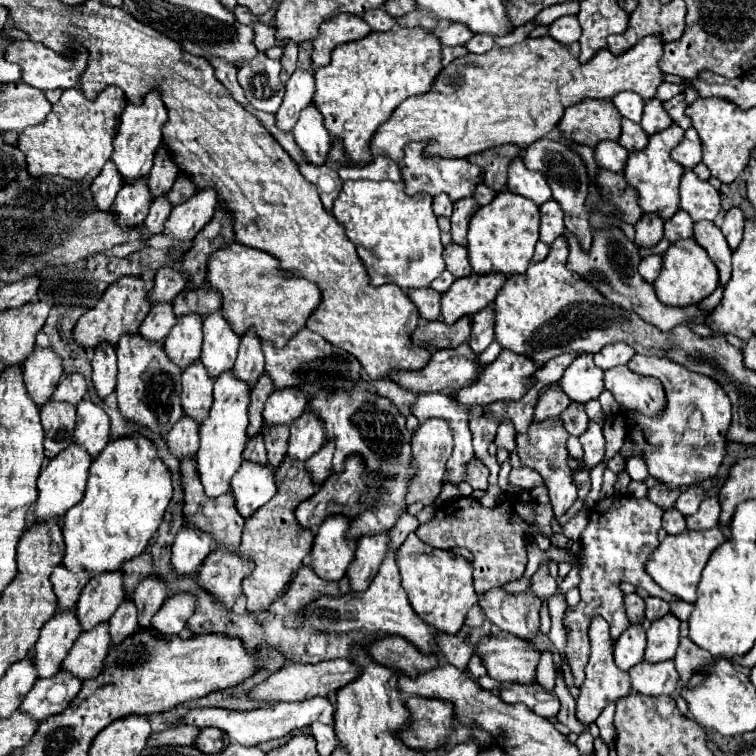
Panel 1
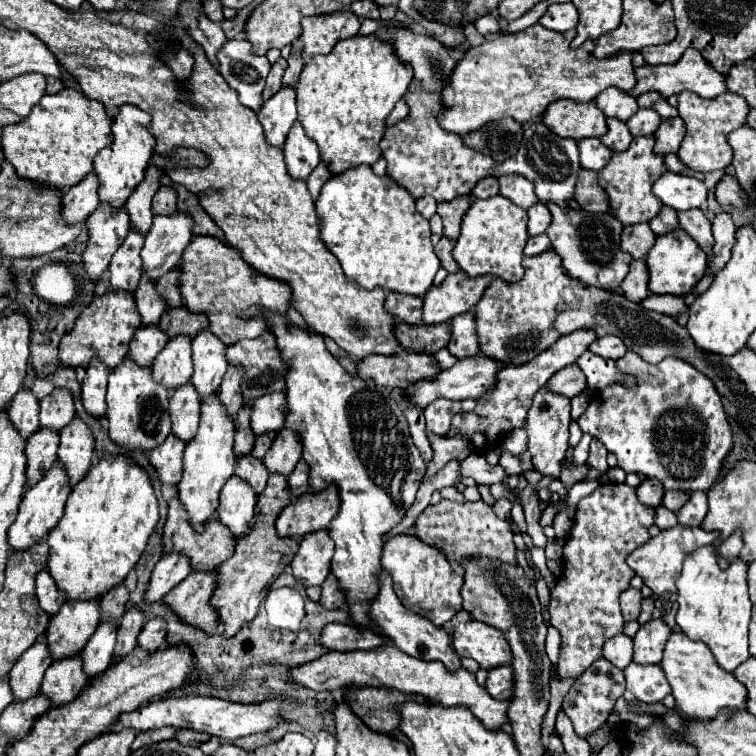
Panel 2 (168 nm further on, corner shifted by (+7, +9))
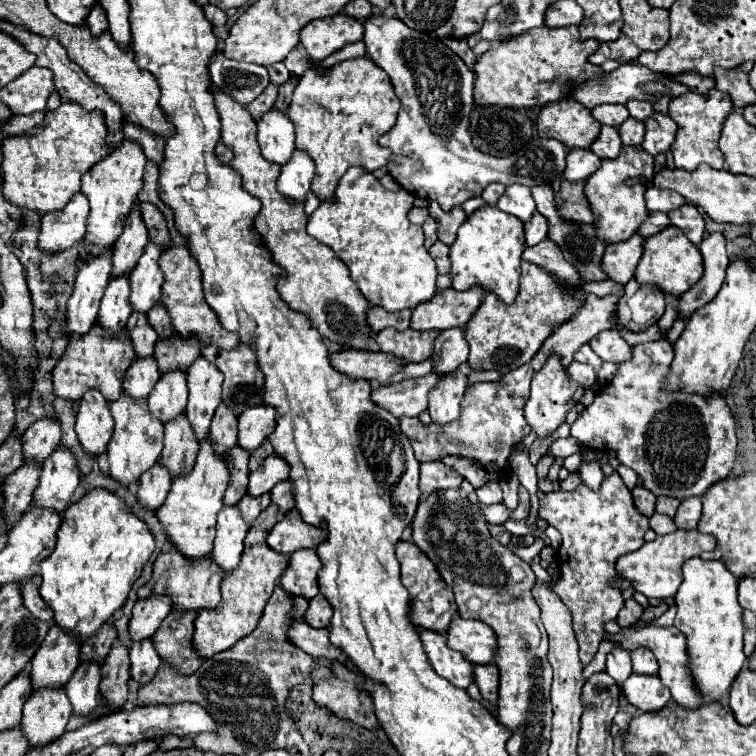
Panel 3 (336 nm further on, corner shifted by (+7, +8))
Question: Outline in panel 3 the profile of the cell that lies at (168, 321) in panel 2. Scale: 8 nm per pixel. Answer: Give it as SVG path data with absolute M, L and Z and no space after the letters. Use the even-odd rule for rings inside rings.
M173 336L169 340L159 340L153 352L157 360L157 368L161 374L171 370L185 372L193 360L199 358L199 340L197 338L179 338Z

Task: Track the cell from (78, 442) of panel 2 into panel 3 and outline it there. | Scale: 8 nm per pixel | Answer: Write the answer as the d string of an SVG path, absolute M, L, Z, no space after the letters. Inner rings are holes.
M57 448L41 466L41 484L37 484L37 492L33 492L33 504L39 504L37 508L63 512L77 486L79 468L73 454Z

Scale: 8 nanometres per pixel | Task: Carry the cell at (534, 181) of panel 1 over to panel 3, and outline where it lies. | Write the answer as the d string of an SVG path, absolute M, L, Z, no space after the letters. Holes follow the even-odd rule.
M511 184L511 186L507 186L505 194L497 202L497 208L507 214L517 216L521 222L527 222L535 212L535 200L533 200L529 188L521 186L521 184Z

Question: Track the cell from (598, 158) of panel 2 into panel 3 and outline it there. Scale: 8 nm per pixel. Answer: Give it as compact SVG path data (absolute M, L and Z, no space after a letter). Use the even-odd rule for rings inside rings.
M569 150L563 178L569 182L587 180L599 166L601 166L601 160L591 150Z

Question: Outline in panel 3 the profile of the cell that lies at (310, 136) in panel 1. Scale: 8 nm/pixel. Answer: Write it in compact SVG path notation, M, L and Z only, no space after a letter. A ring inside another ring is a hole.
M295 150L289 164L281 168L281 176L277 178L277 190L287 196L289 202L303 204L315 174L315 164L305 152Z

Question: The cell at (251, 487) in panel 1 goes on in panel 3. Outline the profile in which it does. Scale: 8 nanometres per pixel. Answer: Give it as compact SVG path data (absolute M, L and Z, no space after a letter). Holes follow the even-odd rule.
M225 506L219 512L215 546L209 556L215 564L219 564L219 568L223 568L223 572L231 572L239 566L247 530L249 530L249 524L241 518L241 512L237 508Z

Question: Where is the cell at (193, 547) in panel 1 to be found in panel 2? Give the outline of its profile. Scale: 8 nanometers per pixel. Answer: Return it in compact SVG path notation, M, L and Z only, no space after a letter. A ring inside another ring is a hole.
M163 555L153 569L153 575L147 587L147 601L163 599L189 573L191 573L189 559L185 559L185 555Z

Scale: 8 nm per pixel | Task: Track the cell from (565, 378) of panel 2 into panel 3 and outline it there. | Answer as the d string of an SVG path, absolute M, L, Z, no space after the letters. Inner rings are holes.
M571 362L569 364L569 376L573 376L575 382L579 382L583 388L591 388L597 382L597 372L589 364Z

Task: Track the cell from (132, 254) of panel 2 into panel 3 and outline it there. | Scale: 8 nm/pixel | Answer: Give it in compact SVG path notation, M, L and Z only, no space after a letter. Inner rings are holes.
M127 276L113 278L101 300L97 324L101 324L101 328L107 328L111 336L117 336L117 332L125 330L125 322L129 316L131 316L129 278Z

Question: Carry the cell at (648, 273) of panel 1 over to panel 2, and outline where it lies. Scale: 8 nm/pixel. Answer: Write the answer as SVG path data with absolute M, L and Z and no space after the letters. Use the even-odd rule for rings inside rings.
M633 259L631 263L631 271L627 273L625 281L621 283L621 289L625 293L627 299L639 303L641 299L645 299L649 295L647 289L647 279L649 279L649 271L647 271L647 263L645 259Z

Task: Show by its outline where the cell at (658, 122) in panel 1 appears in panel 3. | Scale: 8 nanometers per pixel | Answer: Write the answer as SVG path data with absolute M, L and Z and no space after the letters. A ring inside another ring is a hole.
M625 120L625 124L619 126L619 136L623 146L639 146L643 136L645 136L645 124L639 120Z

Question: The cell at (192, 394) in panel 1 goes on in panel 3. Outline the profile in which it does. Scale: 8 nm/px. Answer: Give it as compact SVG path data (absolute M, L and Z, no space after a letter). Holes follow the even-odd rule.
M181 414L165 426L165 440L159 464L165 466L173 478L187 476L195 464L197 452L199 452L199 442L191 432L187 416Z

